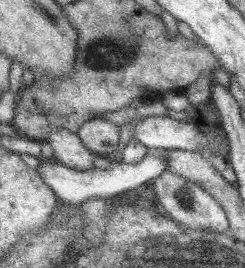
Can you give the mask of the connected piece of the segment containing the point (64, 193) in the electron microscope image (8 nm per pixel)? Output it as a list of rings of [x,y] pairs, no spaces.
[[[133,139],[126,142],[120,153],[122,161],[119,163],[113,161],[113,165],[107,169],[93,167],[89,170],[75,170],[57,161],[49,162],[46,158],[41,158],[35,171],[41,180],[49,186],[58,201],[62,201],[66,205],[81,205],[91,198],[115,199],[116,195],[129,190],[133,191],[133,188],[141,186],[147,180],[157,178],[166,170],[166,162],[160,154],[160,149],[147,149],[145,145],[137,143]]]

